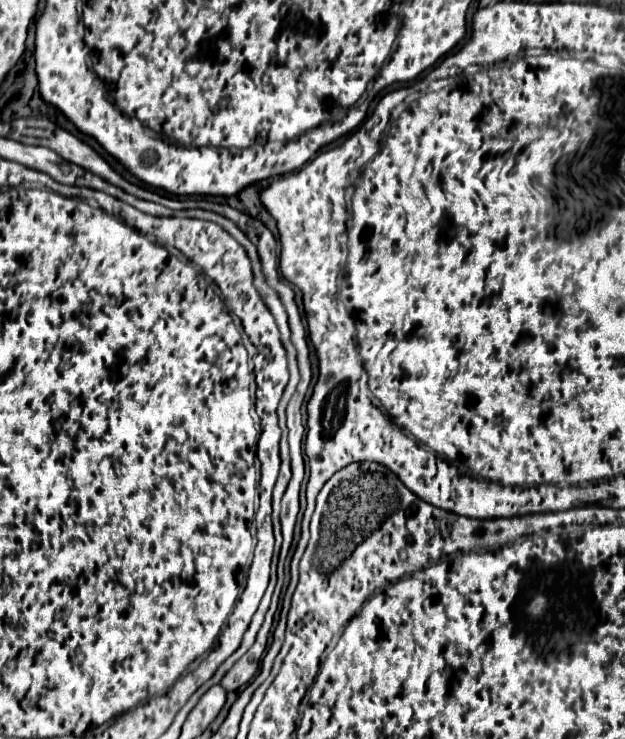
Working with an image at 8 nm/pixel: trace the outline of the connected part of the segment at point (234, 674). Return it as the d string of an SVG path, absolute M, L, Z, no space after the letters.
M260 637L258 643L254 643L254 645L250 647L250 651L244 653L244 655L234 663L234 667L222 677L220 685L222 685L226 691L236 691L236 689L240 689L242 685L246 685L246 683L254 677L254 673L256 673L256 669L258 669L258 661L260 661L260 657L262 657L264 647L266 647L266 641Z

